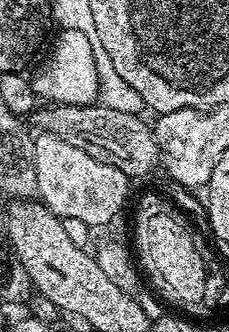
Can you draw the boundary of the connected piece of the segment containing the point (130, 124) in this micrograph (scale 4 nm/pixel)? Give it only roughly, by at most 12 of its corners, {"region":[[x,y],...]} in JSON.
{"region":[[101,103],[55,104],[36,115],[126,176],[160,163],[153,128]]}

